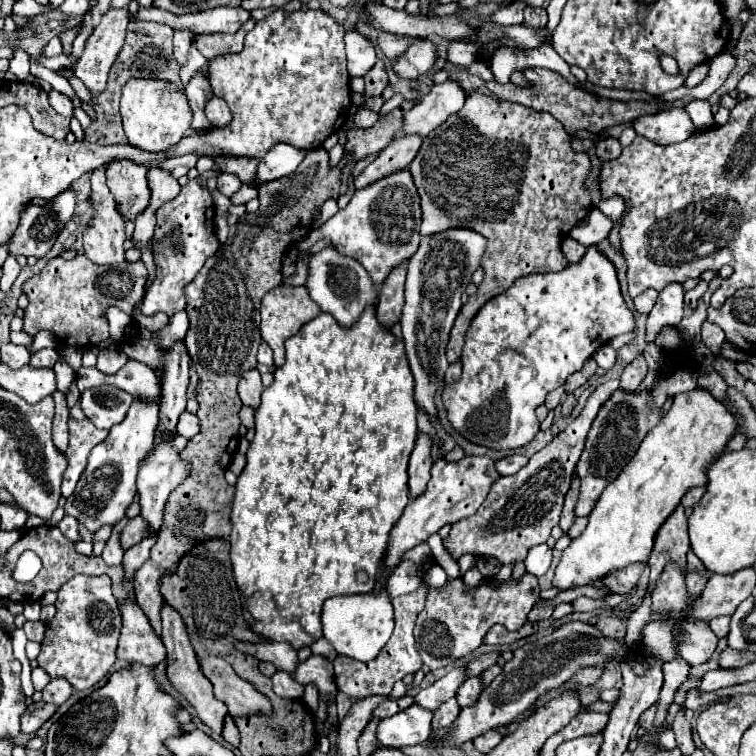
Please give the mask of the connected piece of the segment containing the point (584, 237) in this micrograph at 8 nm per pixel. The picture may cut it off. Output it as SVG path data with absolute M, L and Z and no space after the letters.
M592 209L586 215L586 221L578 221L578 225L574 225L570 235L576 241L580 241L584 247L588 247L588 245L594 245L606 239L610 229L612 229L612 219L604 215L600 209Z

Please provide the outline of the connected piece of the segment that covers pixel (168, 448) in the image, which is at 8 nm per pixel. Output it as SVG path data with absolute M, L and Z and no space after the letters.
M164 433L164 437L160 437L160 441L154 443L150 453L142 461L142 467L140 467L140 473L138 473L138 483L136 485L138 485L138 493L140 493L140 505L142 505L140 515L150 523L152 533L162 525L162 515L164 515L164 507L168 503L170 493L178 485L182 485L190 475L190 463L184 461L180 457L180 451L174 449L174 445L172 445L174 439L176 439L176 433L174 435Z

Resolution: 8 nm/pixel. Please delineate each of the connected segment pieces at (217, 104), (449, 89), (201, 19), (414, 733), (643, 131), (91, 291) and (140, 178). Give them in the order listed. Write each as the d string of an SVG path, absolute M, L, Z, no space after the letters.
M212 97L208 103L206 103L206 117L212 125L216 127L222 127L222 125L228 125L230 123L230 109L226 105L226 101L222 97Z
M448 79L440 85L434 85L428 95L420 99L416 107L412 107L404 117L402 135L418 133L426 137L432 129L436 129L448 115L458 113L464 107L466 91L458 79Z
M140 7L136 15L130 15L130 21L158 21L170 25L174 31L190 33L234 33L242 23L250 19L250 11L242 7L214 7L202 13L192 15L172 15L156 7Z
M412 705L392 717L386 717L378 725L378 743L382 747L420 745L432 733L432 711Z
M672 109L672 111L660 111L654 115L644 115L638 121L634 121L634 129L638 135L650 139L658 145L670 145L684 141L690 137L696 127L688 113L684 109Z
M76 255L72 261L54 257L46 263L46 267L38 275L32 275L22 285L22 291L30 299L30 305L24 311L22 331L34 337L38 331L46 329L54 333L54 337L64 345L76 345L76 347L104 345L110 341L108 321L104 317L106 307L116 305L124 313L134 317L136 305L144 295L146 279L148 269L144 261L96 265L86 255Z
M114 161L114 165L106 167L106 185L114 195L118 213L124 219L136 219L150 203L150 187L148 187L148 167L134 165L132 161Z

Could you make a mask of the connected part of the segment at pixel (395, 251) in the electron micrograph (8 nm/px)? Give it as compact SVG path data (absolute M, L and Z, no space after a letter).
M400 169L364 189L356 189L354 197L344 209L330 217L322 227L308 231L308 235L299 243L300 247L308 250L322 237L328 237L340 253L358 259L374 283L382 283L396 265L416 253L420 245L420 217L420 197L412 173L408 169Z

